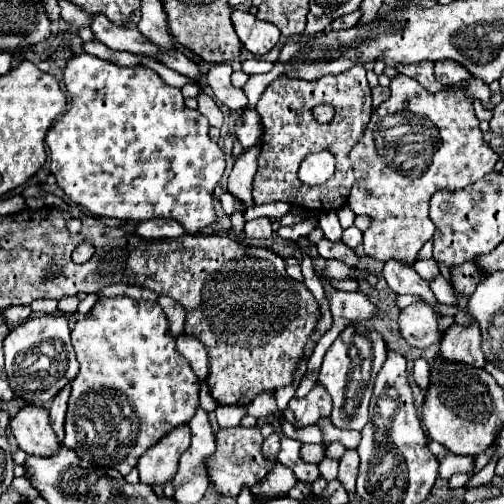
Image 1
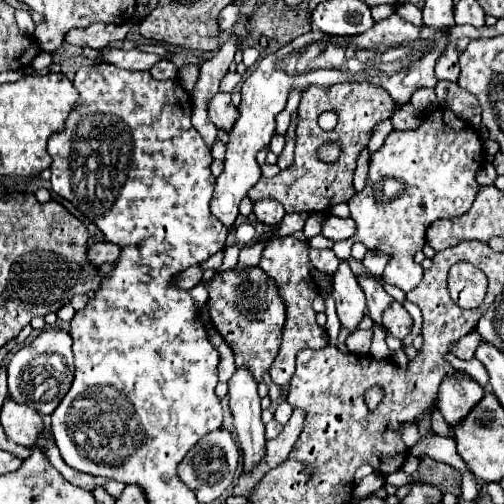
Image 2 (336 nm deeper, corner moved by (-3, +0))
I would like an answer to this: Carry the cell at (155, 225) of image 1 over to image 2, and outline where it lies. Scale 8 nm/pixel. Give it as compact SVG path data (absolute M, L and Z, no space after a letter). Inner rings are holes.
M100 241L100 243L94 243L90 245L90 251L88 251L88 259L92 263L98 263L98 265L104 265L104 263L112 263L118 259L122 247L118 247L116 243L106 243L106 241Z

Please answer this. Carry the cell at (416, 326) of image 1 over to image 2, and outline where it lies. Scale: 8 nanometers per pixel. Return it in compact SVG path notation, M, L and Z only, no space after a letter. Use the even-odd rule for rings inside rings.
M396 301L384 311L382 321L384 321L384 327L388 329L388 333L394 335L396 339L404 339L410 333L410 329L412 329L410 313Z

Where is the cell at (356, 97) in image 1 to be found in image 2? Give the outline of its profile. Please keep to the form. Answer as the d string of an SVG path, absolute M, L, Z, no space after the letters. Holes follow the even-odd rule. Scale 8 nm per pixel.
M356 81L356 83L342 83L334 85L330 89L310 87L302 93L300 105L298 105L298 123L296 123L296 151L294 151L294 163L280 171L272 179L260 179L250 191L250 195L270 195L270 199L276 199L284 205L286 213L322 213L338 203L350 201L354 191L354 169L356 169L356 157L362 147L368 145L370 133L374 125L394 111L394 101L382 87L370 85L368 81ZM324 111L334 111L338 115L338 125L332 131L324 131L318 127L318 117ZM326 143L340 145L340 157L334 163L326 163L318 157L318 149Z

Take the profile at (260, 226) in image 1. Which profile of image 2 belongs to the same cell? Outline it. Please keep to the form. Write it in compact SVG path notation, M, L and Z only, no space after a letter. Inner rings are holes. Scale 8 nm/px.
M262 199L262 201L254 203L254 215L264 225L276 225L276 223L282 221L282 217L286 215L286 211L284 211L284 207L278 201Z

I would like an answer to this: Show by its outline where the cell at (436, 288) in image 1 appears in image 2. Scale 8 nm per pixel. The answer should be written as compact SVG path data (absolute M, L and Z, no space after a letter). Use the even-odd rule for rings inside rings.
M438 107L426 113L420 127L416 127L414 131L394 129L386 137L384 145L370 157L370 171L368 171L366 187L360 193L356 193L354 199L348 201L350 217L356 221L356 233L352 241L358 241L366 249L374 249L390 257L382 273L384 283L396 285L402 291L410 291L420 283L424 269L422 265L414 263L414 253L422 251L426 243L422 241L426 229L430 227L430 223L438 219L454 219L470 211L476 199L476 193L480 189L474 175L482 167L484 159L486 159L484 145L480 137L476 135L476 131L466 121L458 119L458 115L454 115L454 111L446 107Z

